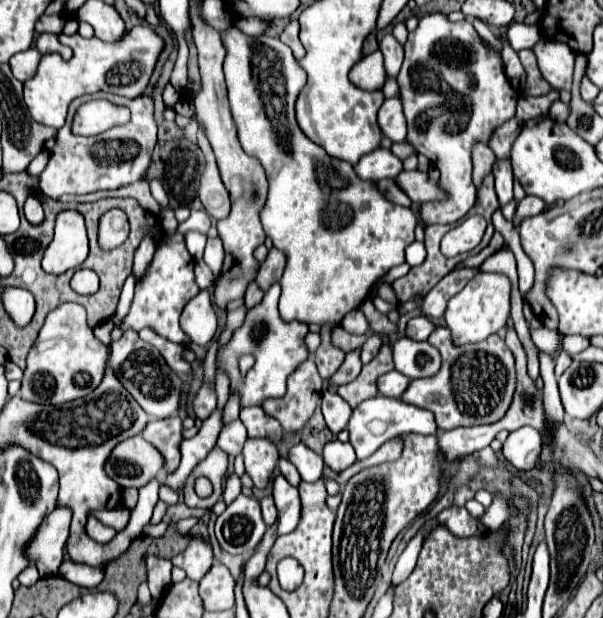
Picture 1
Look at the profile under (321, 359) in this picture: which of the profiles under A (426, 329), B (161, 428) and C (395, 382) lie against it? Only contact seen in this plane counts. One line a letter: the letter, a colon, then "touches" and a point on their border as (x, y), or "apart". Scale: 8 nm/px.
A: apart
B: apart
C: apart

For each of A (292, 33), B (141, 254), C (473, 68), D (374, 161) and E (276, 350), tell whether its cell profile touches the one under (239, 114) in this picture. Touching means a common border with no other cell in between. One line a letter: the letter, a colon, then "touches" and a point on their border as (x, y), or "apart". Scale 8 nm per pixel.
A: touches (290, 48)
B: apart
C: touches (418, 216)
D: touches (362, 178)
E: touches (280, 313)

